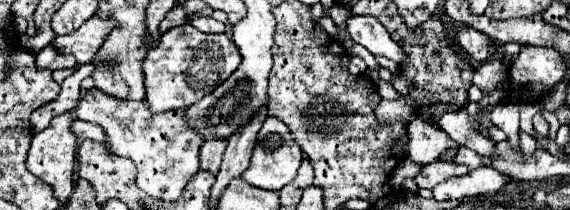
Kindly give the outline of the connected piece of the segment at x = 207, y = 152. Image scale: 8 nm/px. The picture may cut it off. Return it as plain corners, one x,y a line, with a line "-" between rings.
209,139
201,145
201,169
217,175
219,165
223,161
223,151
227,147
225,139

